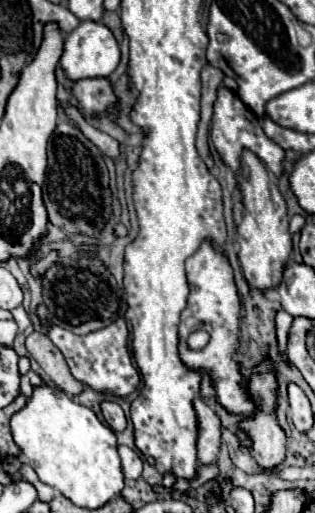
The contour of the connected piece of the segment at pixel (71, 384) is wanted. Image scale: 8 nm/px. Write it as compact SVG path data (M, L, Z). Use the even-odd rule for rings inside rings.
M33 331L27 339L25 339L25 347L29 351L29 355L41 365L41 369L45 371L45 375L59 387L63 389L67 395L77 397L83 391L81 381L77 381L71 373L69 367L65 365L65 357L61 357L61 351L49 341L49 337L45 333Z

